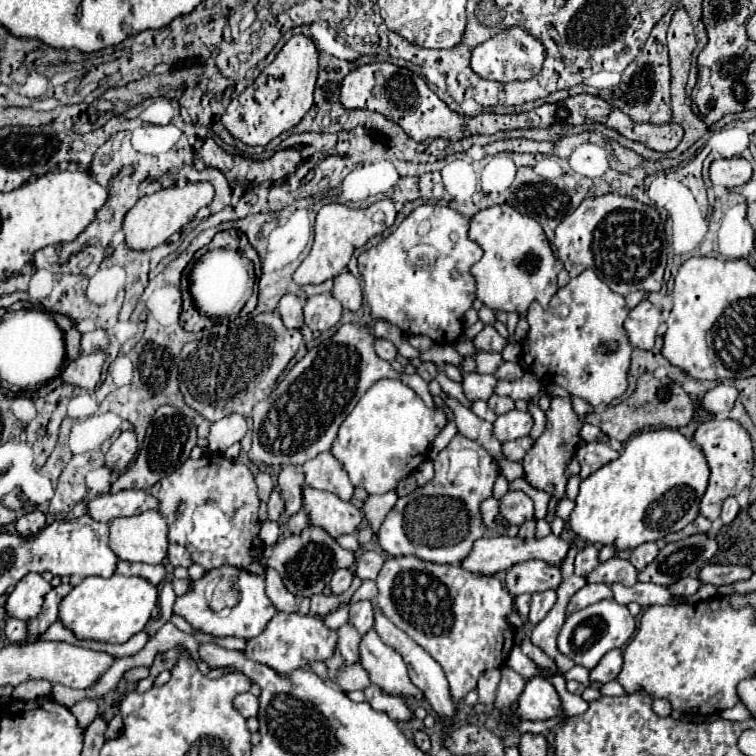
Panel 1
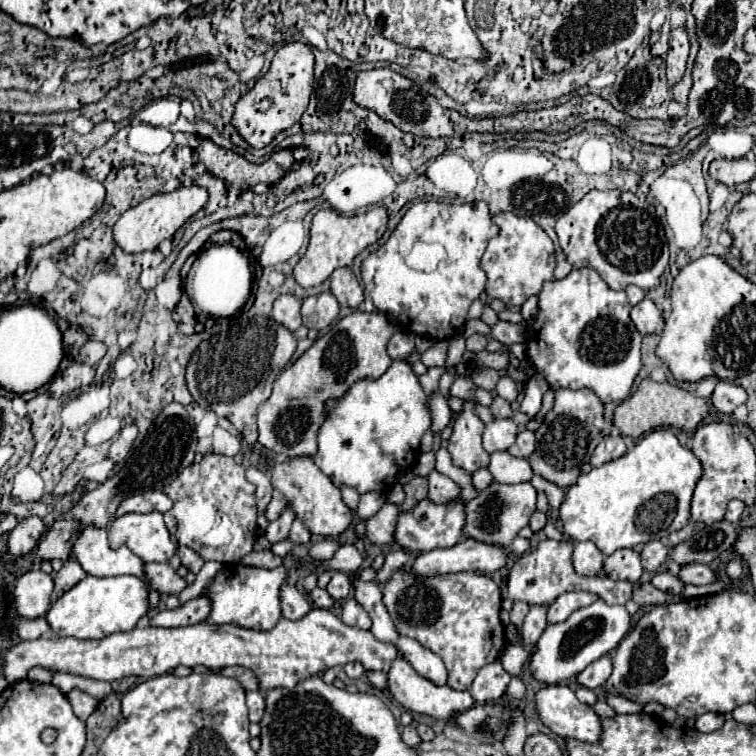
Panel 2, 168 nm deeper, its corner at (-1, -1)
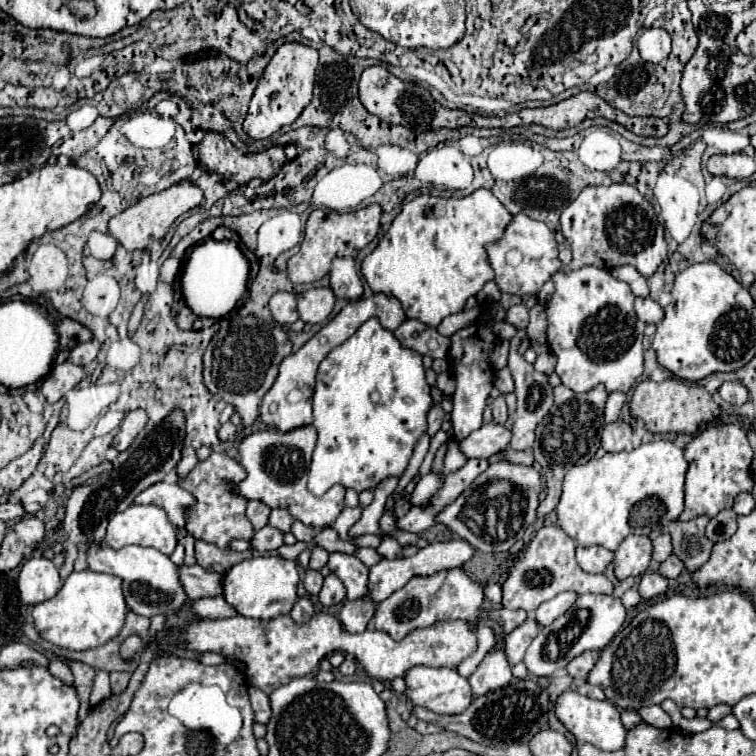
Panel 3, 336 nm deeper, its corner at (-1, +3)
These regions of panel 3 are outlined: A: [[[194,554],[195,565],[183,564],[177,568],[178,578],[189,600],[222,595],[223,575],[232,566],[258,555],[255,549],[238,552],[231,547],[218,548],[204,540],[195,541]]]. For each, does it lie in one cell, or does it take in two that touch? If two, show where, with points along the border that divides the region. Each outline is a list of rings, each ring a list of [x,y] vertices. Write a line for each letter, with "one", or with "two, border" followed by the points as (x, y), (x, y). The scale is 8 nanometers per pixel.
A: two, border (195, 563), (209, 570), (217, 571), (222, 575)

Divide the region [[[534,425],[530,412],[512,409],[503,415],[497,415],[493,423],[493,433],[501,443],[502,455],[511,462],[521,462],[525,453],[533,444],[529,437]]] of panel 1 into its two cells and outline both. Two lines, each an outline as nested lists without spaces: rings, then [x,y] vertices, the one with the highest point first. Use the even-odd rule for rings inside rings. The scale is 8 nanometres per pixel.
[[[512,409],[503,415],[497,415],[493,423],[493,433],[500,443],[529,436],[534,425],[530,412]]]
[[[529,436],[514,439],[513,441],[505,441],[505,443],[501,443],[502,455],[508,461],[521,462],[532,444],[533,439]]]

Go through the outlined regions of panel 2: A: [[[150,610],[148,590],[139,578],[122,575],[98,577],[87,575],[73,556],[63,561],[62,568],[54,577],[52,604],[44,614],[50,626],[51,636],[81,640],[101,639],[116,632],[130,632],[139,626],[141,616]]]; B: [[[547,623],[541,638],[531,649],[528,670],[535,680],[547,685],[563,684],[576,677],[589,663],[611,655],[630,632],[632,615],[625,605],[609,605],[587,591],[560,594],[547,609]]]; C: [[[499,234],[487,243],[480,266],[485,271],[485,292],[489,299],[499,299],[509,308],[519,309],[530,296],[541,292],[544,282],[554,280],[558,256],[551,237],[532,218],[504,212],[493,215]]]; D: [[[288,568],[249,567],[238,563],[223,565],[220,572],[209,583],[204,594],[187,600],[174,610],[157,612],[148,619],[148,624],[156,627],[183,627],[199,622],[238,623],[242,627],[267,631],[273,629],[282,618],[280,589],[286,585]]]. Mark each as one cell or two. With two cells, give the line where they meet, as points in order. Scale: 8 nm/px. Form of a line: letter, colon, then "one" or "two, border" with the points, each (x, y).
A: two, border (87, 575), (79, 579), (68, 590), (52, 601)
B: two, border (598, 599), (578, 607), (562, 621), (548, 624)
C: one
D: two, border (203, 594), (211, 601), (211, 611), (206, 617), (207, 620)

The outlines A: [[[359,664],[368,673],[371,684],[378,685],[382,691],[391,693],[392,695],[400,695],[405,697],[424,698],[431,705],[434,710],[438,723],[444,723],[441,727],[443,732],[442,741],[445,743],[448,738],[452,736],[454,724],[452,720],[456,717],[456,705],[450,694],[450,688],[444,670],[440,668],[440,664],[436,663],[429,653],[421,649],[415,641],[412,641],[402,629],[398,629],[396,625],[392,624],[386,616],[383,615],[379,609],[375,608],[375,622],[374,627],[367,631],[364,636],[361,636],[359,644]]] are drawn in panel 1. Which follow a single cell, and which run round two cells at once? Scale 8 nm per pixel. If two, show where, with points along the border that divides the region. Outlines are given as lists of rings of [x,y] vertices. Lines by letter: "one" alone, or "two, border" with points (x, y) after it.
A: two, border (374, 627), (379, 637), (399, 654), (406, 667), (409, 680), (423, 697)

